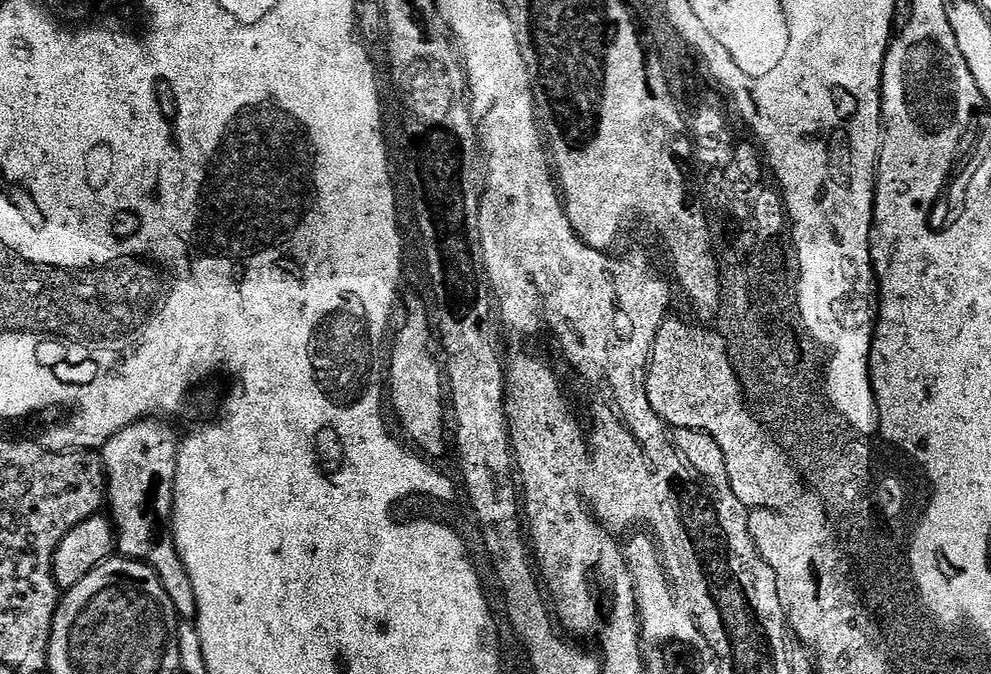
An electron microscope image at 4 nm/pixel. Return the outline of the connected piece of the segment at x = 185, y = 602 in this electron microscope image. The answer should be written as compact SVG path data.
M163 419L139 420L118 430L114 438L105 442L102 455L106 508L116 533L115 551L125 560L149 564L172 599L175 615L192 622L196 618L194 586L190 586L190 574L186 574L186 566L182 566L172 540L172 499L177 492L176 459L180 453L178 435L160 420Z

